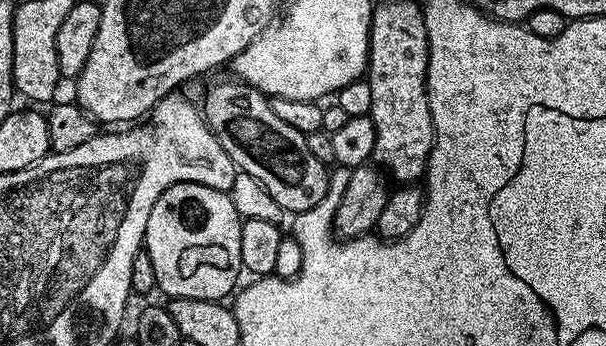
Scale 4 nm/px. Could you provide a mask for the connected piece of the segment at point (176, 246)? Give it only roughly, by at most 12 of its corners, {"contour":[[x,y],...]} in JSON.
{"contour":[[174,183],[149,213],[156,288],[226,300],[243,271],[226,191]]}

